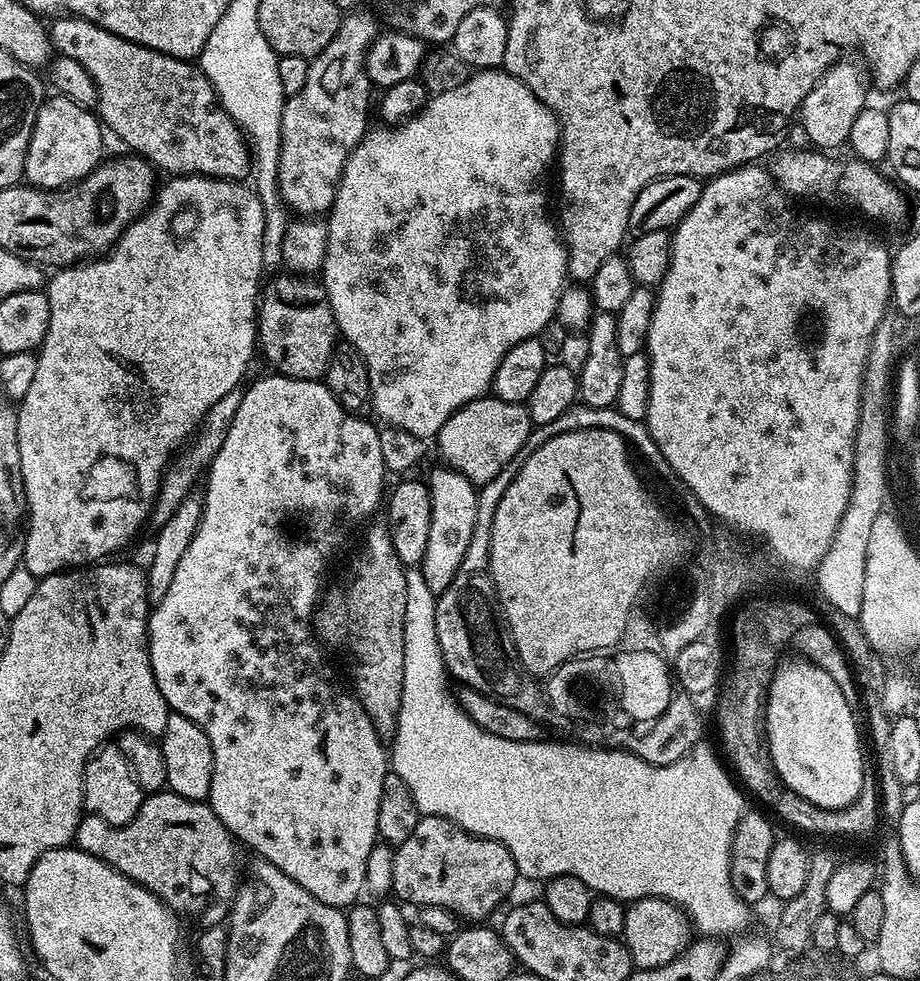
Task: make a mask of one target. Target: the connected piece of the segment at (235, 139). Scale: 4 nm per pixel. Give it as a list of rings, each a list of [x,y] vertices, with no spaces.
[[[64,14],[53,20],[56,20],[50,24],[53,49],[59,55],[74,58],[86,66],[90,78],[94,78],[98,86],[96,108],[99,119],[109,133],[112,131],[128,147],[125,149],[143,156],[161,173],[168,172],[164,174],[172,176],[215,176],[217,180],[240,182],[245,179],[244,175],[249,175],[252,167],[250,145],[230,114],[226,114],[212,83],[195,63],[175,60],[153,48],[123,40],[118,34],[107,32],[81,16]]]

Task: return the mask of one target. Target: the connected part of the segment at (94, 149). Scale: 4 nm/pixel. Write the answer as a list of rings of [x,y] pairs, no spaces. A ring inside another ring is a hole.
[[[49,95],[40,105],[34,130],[30,134],[23,179],[33,188],[49,190],[75,184],[101,164],[105,155],[103,135],[105,133],[95,111],[78,106],[62,95]]]

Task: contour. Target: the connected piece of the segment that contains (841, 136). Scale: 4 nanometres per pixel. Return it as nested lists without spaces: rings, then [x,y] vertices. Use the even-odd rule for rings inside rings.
[[[841,58],[837,60],[834,67],[828,71],[827,79],[829,82],[821,82],[815,88],[810,90],[810,94],[806,94],[806,98],[800,103],[798,109],[798,124],[804,128],[808,144],[816,150],[836,150],[832,148],[844,148],[850,138],[850,130],[854,127],[854,118],[858,118],[858,114],[869,103],[868,88],[870,89],[870,76],[867,71],[859,63],[858,65],[852,61],[852,58]]]

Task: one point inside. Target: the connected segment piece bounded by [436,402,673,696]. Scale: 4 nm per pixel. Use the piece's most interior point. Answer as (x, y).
(468, 620)

